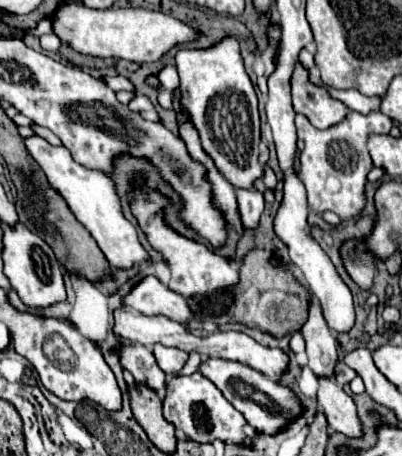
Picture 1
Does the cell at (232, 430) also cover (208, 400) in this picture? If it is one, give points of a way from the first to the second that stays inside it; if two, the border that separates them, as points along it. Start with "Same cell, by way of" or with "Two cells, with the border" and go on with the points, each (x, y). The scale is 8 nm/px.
Same cell, by way of (233, 429)

